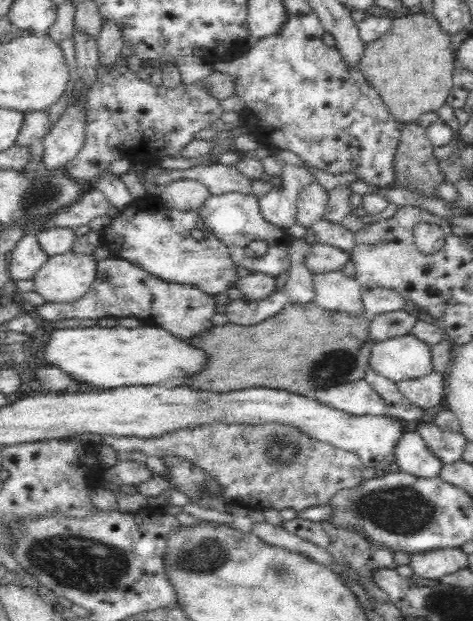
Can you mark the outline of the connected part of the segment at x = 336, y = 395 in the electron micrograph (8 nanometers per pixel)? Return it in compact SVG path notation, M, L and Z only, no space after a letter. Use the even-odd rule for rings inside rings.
M364 379L315 391L313 399L319 403L356 416L383 416L383 399Z

